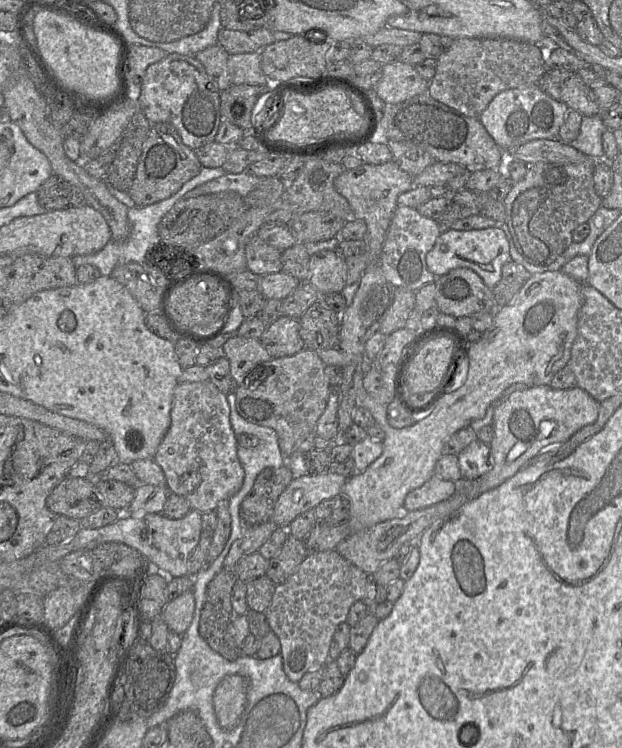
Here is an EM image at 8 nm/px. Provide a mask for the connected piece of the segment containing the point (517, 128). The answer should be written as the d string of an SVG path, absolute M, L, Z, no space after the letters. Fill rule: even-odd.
M538 84L505 90L496 95L479 120L490 136L505 152L513 152L536 139L558 139L568 106L541 90Z

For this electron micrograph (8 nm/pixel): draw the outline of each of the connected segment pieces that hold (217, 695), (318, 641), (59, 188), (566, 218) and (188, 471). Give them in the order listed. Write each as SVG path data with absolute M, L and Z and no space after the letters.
M241 675L222 679L213 695L213 706L218 724L225 730L234 729L247 705L248 680Z
M336 550L332 551L310 551L301 563L299 569L294 573L287 581L283 584L275 586L275 591L271 600L270 605L264 612L266 619L269 623L271 631L273 631L280 640L281 650L280 655L282 656L283 670L290 681L298 683L301 678L308 672L317 670L319 668L325 667L328 661L332 661L329 658L329 649L333 634L336 627L346 621L350 607L357 601L363 600L366 594L368 575L354 566L347 560L345 560Z
M52 175L37 190L39 204L48 212L87 205L83 193L60 176Z
M588 158L580 164L557 164L537 162L527 166L525 177L513 184L504 199L506 224L512 235L514 245L522 257L534 265L553 263L573 242L573 231L589 219L600 208L602 198L596 193L593 173L597 160Z
M211 381L178 383L174 389L171 407L171 423L153 457L166 478L169 493L184 497L192 510L201 513L215 511L219 502L229 500L242 487L244 469L238 459L238 441L230 421L230 407L227 395Z

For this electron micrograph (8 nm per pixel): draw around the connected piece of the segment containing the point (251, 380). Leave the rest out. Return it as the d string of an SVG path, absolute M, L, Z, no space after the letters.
M304 348L292 356L273 358L258 366L233 392L241 417L253 424L275 430L285 457L297 450L302 450L305 454L313 448L312 439L317 436L316 424L327 406L331 387L325 366L316 351Z

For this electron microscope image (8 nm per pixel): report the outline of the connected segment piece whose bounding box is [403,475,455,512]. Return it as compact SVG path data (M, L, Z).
M433 475L421 487L405 497L403 511L412 512L449 499L455 493L455 483Z

